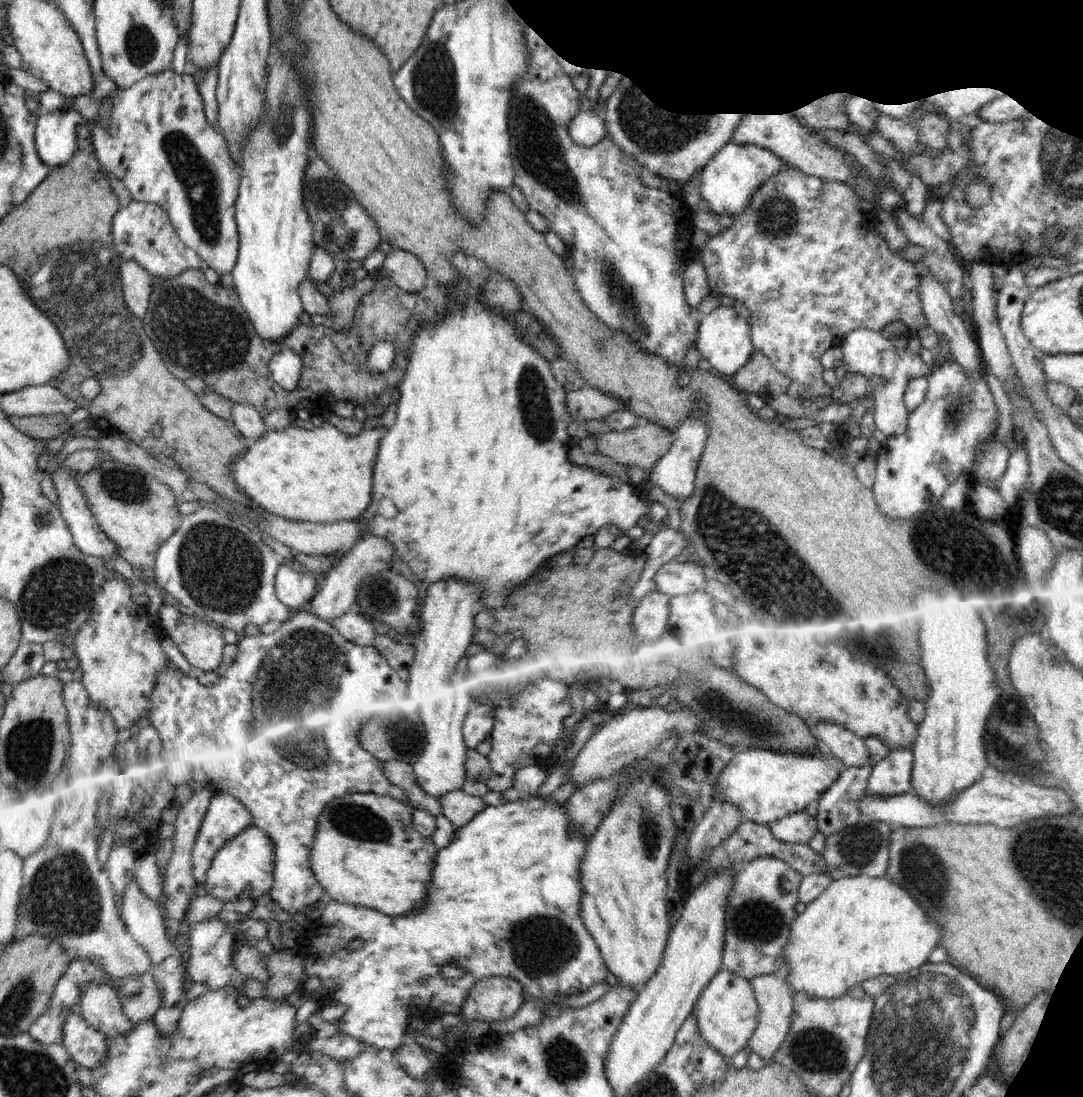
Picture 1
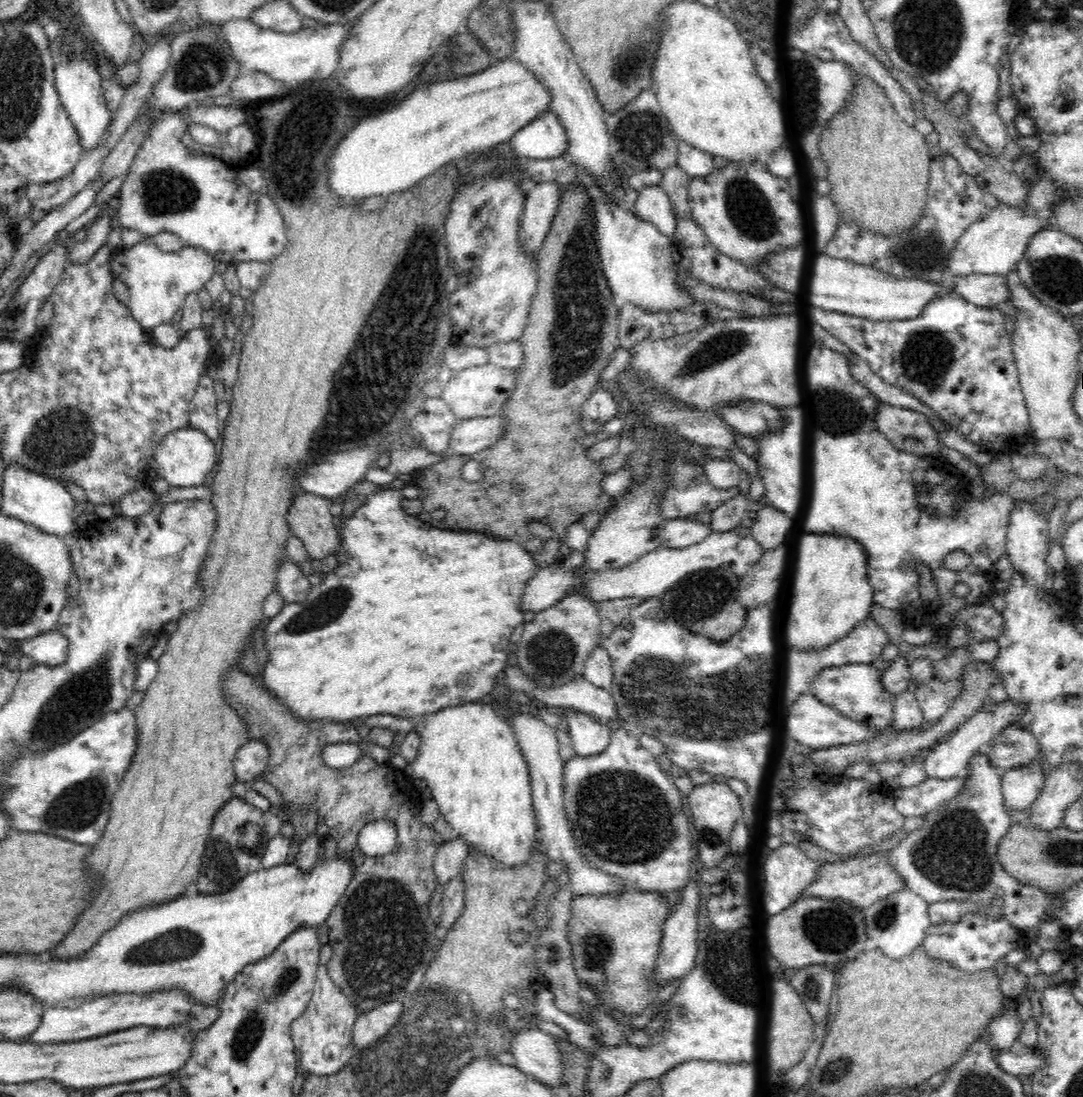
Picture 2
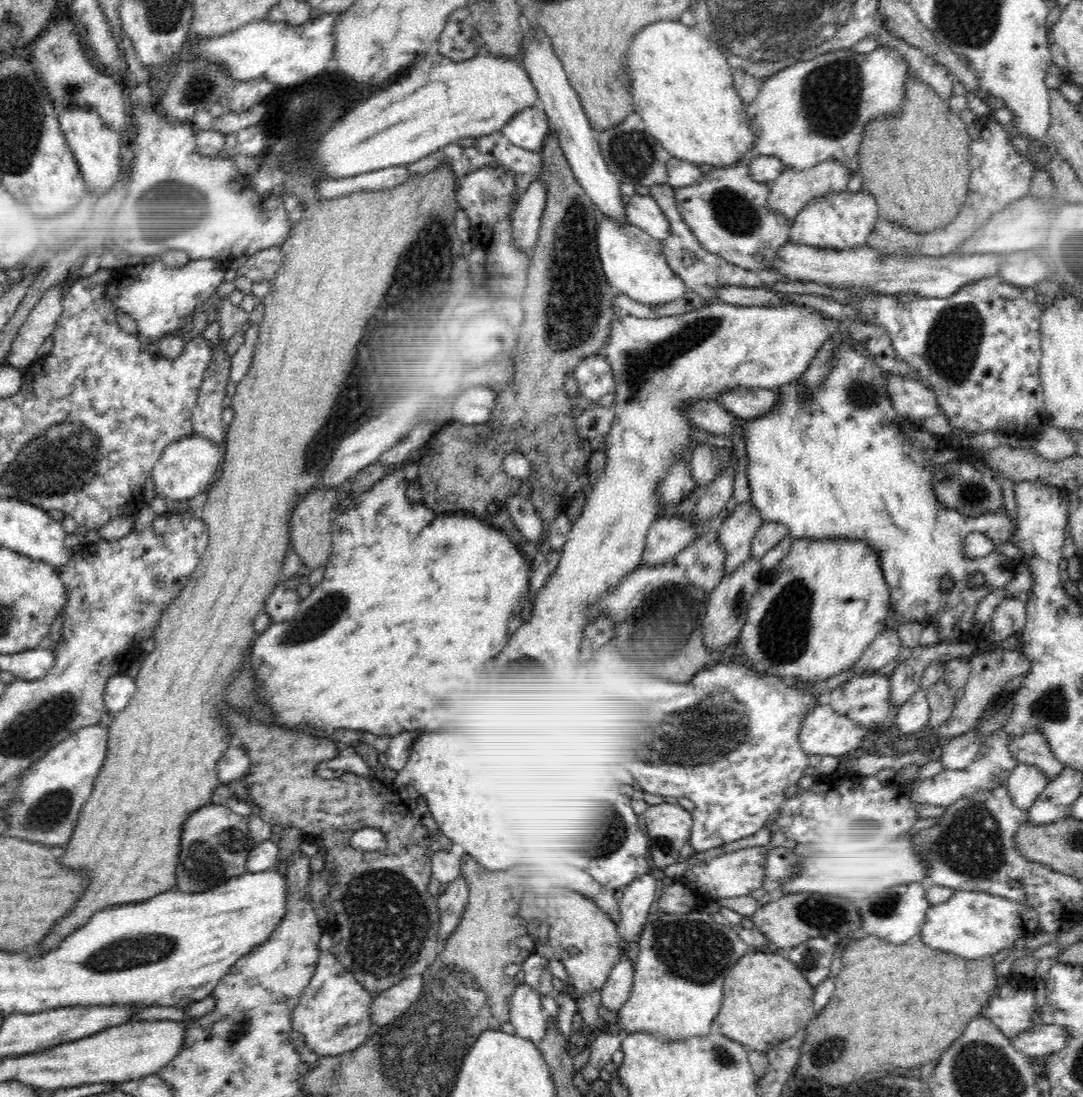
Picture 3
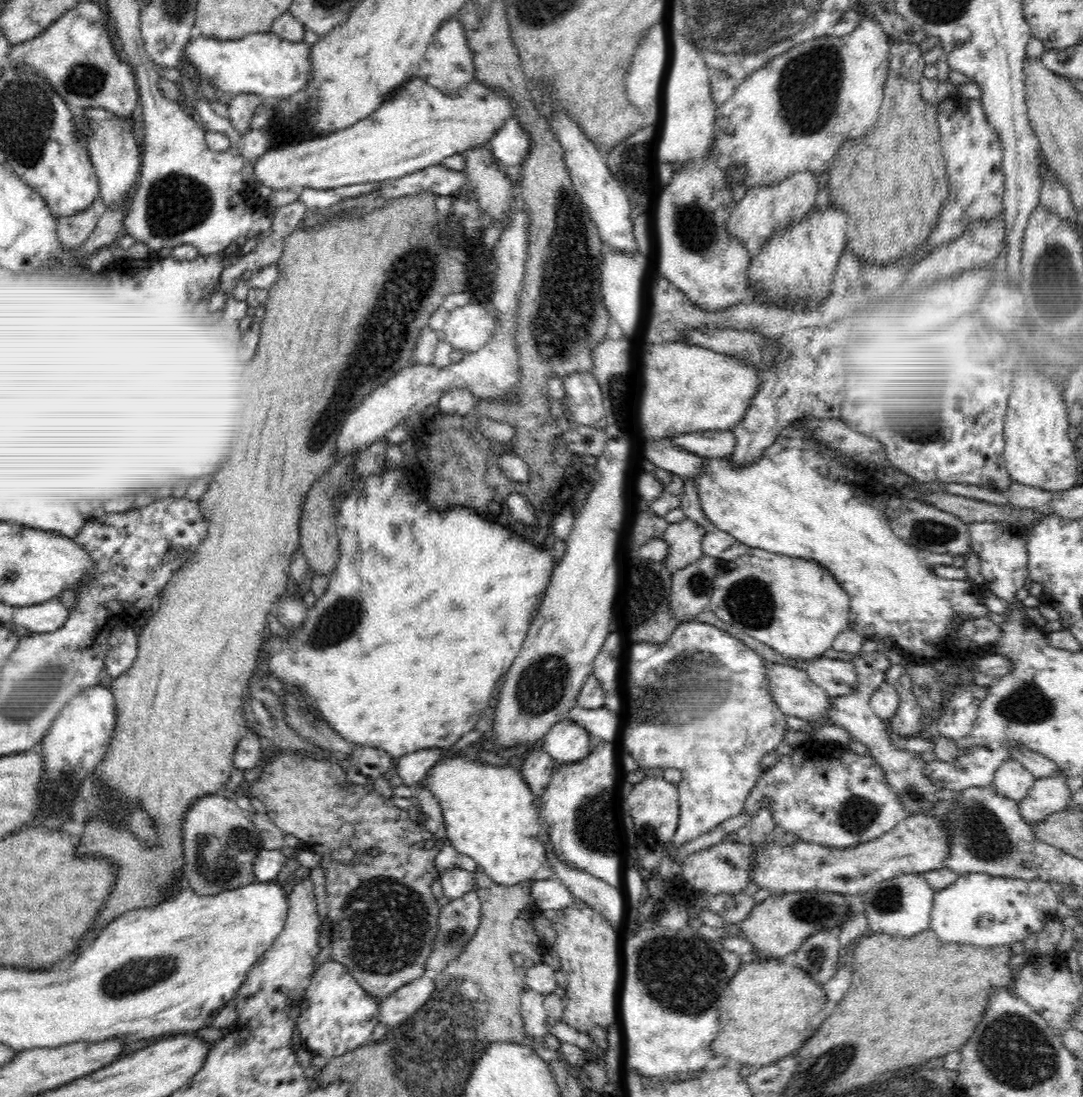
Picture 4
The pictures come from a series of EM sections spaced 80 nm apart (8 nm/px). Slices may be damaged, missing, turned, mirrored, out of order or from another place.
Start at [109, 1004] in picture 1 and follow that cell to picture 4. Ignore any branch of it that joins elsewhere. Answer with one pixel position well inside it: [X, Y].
[1012, 781]

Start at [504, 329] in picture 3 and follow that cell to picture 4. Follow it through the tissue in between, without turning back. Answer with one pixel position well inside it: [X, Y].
[467, 328]

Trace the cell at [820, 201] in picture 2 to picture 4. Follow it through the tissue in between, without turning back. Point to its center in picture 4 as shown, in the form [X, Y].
[798, 268]

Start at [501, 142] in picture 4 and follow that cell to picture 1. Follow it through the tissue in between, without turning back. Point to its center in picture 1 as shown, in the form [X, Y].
[891, 776]

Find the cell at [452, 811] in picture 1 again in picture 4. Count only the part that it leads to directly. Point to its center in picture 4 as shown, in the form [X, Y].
[683, 539]

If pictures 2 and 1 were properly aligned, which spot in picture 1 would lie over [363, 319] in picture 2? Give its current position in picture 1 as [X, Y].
[802, 561]

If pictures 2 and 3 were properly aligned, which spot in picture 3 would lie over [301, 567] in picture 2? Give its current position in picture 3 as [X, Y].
[292, 574]

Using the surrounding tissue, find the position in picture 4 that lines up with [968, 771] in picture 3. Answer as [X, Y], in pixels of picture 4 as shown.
[953, 759]

